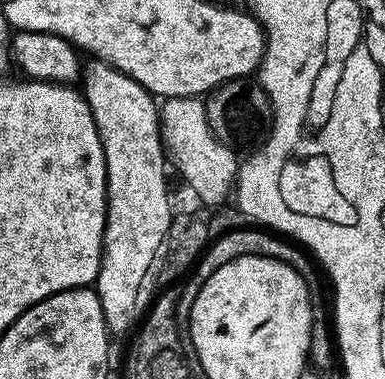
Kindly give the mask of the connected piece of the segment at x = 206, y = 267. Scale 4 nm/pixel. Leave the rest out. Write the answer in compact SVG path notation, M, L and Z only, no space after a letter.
M254 225L246 226L250 227L238 227L235 231L220 236L219 239L217 236L202 252L198 262L194 264L189 272L188 278L181 284L182 292L178 303L178 329L183 333L190 330L190 306L192 301L196 301L196 293L200 293L204 281L208 281L208 277L212 277L212 273L216 273L216 269L220 269L220 265L228 265L228 261L236 261L236 257L255 255L256 257L272 257L276 261L284 261L288 265L298 268L306 284L310 286L311 296L318 297L318 294L321 293L323 276L320 274L315 260L301 246L295 245L269 230L259 229Z

